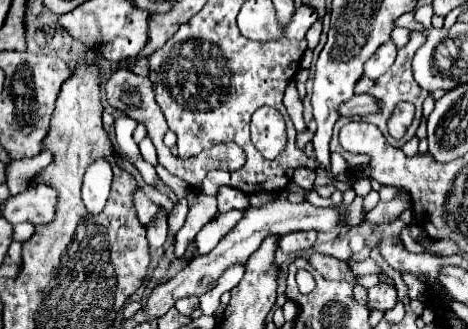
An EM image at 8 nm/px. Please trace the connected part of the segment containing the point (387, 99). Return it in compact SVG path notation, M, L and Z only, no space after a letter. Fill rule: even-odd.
M410 32L410 40L408 40L408 44L406 44L404 48L398 50L398 56L396 56L394 66L390 66L390 70L388 70L386 74L382 74L382 76L376 80L374 88L368 90L368 94L378 102L378 112L376 112L376 114L366 114L366 116L358 116L358 120L362 120L362 122L376 124L376 126L380 128L380 132L384 134L384 138L388 138L386 142L388 142L390 146L394 146L394 148L402 148L402 146L404 146L404 144L414 136L414 132L416 132L416 128L418 128L418 124L420 124L420 120L422 120L422 105L424 100L426 100L426 96L428 96L428 92L422 90L422 88L414 82L414 78L412 78L412 58L414 58L414 52L416 52L424 42L426 42L424 32ZM402 100L412 102L412 104L416 106L416 116L414 116L414 122L412 122L412 126L408 128L406 136L400 138L400 140L394 140L394 138L386 132L386 122L388 122L392 110L394 110L394 106L396 106L398 102L402 102Z

